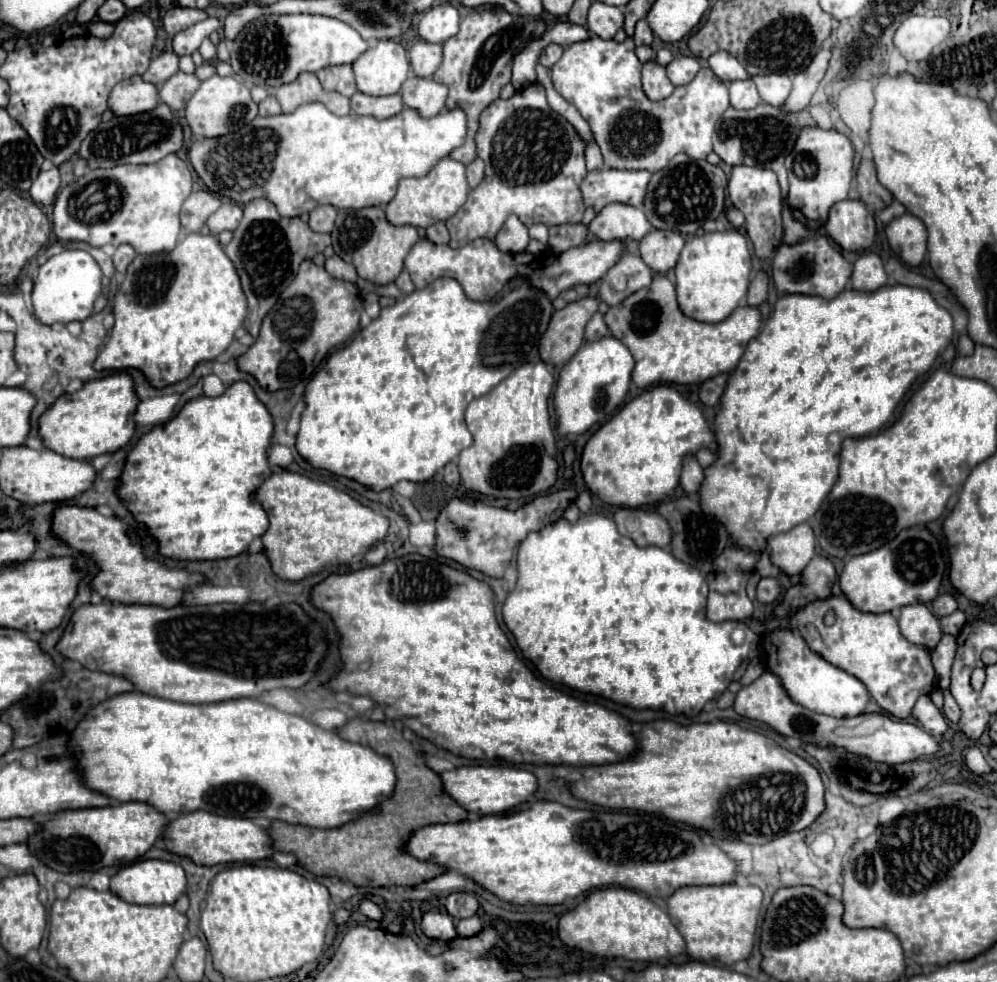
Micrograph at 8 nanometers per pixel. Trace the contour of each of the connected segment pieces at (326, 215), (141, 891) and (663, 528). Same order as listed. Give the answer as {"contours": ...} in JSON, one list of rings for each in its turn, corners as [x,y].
{"contours":[[[[324,205],[324,207],[316,207],[310,213],[308,225],[316,233],[330,233],[332,227],[334,227],[334,221],[336,221],[336,207]]],[[[144,859],[130,863],[122,867],[110,881],[110,891],[114,895],[120,895],[120,899],[128,903],[140,903],[140,905],[162,905],[162,903],[174,903],[184,891],[186,891],[186,875],[184,869],[170,861],[160,859]]],[[[618,509],[614,513],[616,525],[622,535],[628,535],[638,547],[660,547],[670,545],[670,527],[664,517],[648,509]]]]}

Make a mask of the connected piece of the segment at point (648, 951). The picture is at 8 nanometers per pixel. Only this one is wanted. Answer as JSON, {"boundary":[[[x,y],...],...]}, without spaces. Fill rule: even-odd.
{"boundary":[[[606,887],[596,889],[590,895],[584,897],[582,903],[578,903],[576,909],[564,913],[558,921],[558,937],[560,941],[570,949],[580,949],[598,957],[622,957],[628,961],[660,961],[660,959],[672,959],[684,951],[684,939],[678,933],[678,929],[672,925],[668,913],[660,909],[656,903],[652,903],[646,895],[640,895],[630,889],[622,887]]]}

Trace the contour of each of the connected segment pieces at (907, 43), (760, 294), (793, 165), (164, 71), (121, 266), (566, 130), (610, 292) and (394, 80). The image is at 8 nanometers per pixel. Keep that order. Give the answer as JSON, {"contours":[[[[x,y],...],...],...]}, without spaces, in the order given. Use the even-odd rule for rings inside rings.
{"contours":[[[[914,15],[908,17],[894,35],[896,49],[908,61],[922,61],[930,51],[940,45],[950,33],[950,23],[940,15]]],[[[760,271],[754,277],[754,281],[750,283],[750,289],[748,289],[748,305],[758,307],[758,305],[762,305],[766,301],[766,297],[768,297],[768,277],[766,277],[766,273]]],[[[804,127],[800,139],[786,159],[790,193],[788,203],[796,221],[816,231],[824,227],[828,211],[834,203],[848,199],[852,173],[854,173],[854,147],[848,137],[838,131],[824,131],[820,127]]],[[[160,53],[156,59],[152,59],[150,67],[142,75],[144,81],[152,85],[160,85],[166,79],[170,79],[178,71],[178,55],[176,53]]],[[[120,245],[118,249],[116,249],[116,253],[114,253],[114,267],[120,271],[120,273],[124,273],[126,271],[126,267],[128,267],[128,263],[132,261],[136,257],[136,251],[130,247],[130,245]]],[[[532,83],[516,91],[510,99],[496,99],[488,105],[480,115],[476,147],[478,157],[486,165],[486,177],[468,193],[468,201],[458,213],[446,221],[450,247],[462,247],[478,237],[494,239],[508,215],[518,215],[526,227],[534,223],[552,227],[582,221],[584,203],[580,183],[586,175],[584,141],[562,115],[550,109],[540,83]]],[[[624,255],[608,273],[602,277],[598,297],[608,305],[618,305],[632,293],[652,283],[652,271],[638,255]]],[[[382,39],[362,53],[354,63],[356,87],[364,95],[394,95],[410,75],[406,49],[392,41]]]]}

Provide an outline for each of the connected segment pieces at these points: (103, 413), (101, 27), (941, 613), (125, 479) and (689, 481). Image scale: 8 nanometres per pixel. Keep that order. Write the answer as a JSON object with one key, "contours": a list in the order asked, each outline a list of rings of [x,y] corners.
{"contours":[[[[114,373],[102,379],[84,383],[76,393],[56,399],[38,419],[38,435],[44,445],[70,459],[90,459],[104,453],[114,453],[124,447],[134,435],[134,411],[138,399],[132,389],[132,379],[126,373]]],[[[96,19],[96,21],[92,23],[92,27],[88,27],[88,33],[94,35],[94,37],[100,37],[100,39],[108,39],[108,37],[114,33],[114,25]]],[[[940,595],[932,601],[932,611],[936,617],[946,617],[956,611],[956,601],[952,595]]],[[[238,381],[238,383],[230,385],[224,395],[214,397],[214,399],[212,397],[196,397],[196,399],[190,399],[190,401],[186,401],[186,405],[180,409],[180,413],[176,417],[172,417],[164,425],[154,427],[150,433],[142,435],[140,441],[136,443],[136,447],[126,455],[124,471],[122,471],[122,475],[118,479],[118,485],[116,485],[116,495],[126,503],[128,511],[132,513],[132,517],[138,523],[142,523],[142,525],[148,527],[150,535],[158,541],[158,553],[160,555],[170,557],[170,559],[176,559],[176,561],[204,561],[204,559],[234,557],[234,555],[242,553],[252,539],[260,537],[268,529],[268,515],[266,515],[266,511],[256,501],[250,499],[250,493],[272,473],[270,467],[268,467],[268,461],[266,461],[266,449],[270,445],[272,431],[274,431],[274,423],[272,423],[272,417],[270,417],[268,409],[256,399],[252,387],[246,381]]],[[[686,455],[684,457],[680,481],[682,481],[682,487],[686,489],[686,493],[696,493],[698,491],[698,487],[702,483],[702,467],[696,461],[694,455]]]]}

